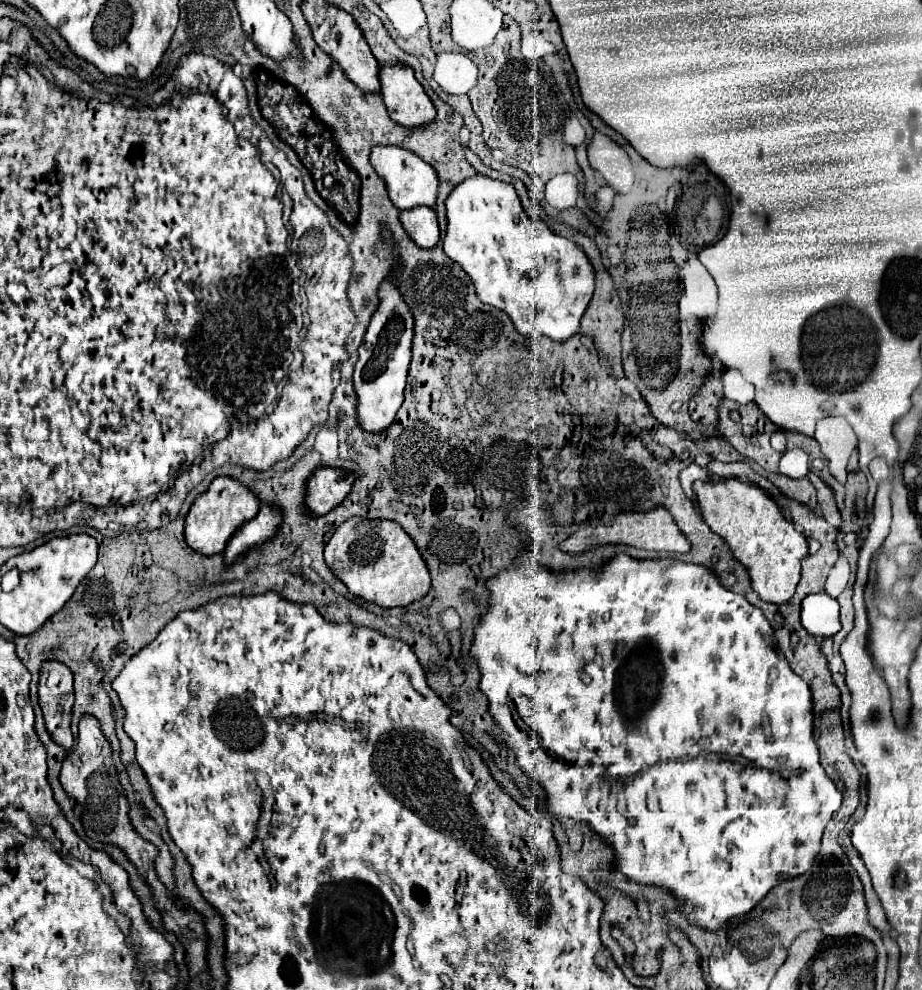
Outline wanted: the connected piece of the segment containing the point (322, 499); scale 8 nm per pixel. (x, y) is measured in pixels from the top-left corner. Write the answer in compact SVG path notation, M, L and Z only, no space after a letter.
M319 467L307 483L307 509L311 515L329 513L333 507L343 503L357 475L345 469Z

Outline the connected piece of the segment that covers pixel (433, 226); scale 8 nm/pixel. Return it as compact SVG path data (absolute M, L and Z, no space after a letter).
M415 207L415 211L401 211L401 223L409 237L423 249L433 249L439 241L439 225L435 211L429 207Z

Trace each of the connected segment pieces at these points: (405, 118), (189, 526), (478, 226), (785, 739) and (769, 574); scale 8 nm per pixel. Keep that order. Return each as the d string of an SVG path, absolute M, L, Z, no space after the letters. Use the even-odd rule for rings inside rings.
M381 67L381 95L389 117L405 129L429 127L437 109L409 67Z
M217 477L211 481L209 489L195 499L185 519L185 541L193 551L201 555L217 555L225 549L225 543L235 533L235 529L253 519L261 507L259 497L233 477Z
M475 175L465 183L459 183L459 187L455 187L447 197L445 205L445 253L469 275L479 301L505 311L511 317L515 331L531 337L533 341L539 341L539 337L549 337L551 341L567 341L579 333L579 319L583 317L593 295L593 265L575 241L553 233L547 223L531 219L525 213L513 185L483 175Z
M525 547L525 551L521 549L519 553L517 553L517 557L513 559L513 563L509 565L509 569L505 569L505 571L499 571L495 577L491 577L491 579L487 579L487 583L485 583L485 589L489 591L489 605L487 605L487 609L485 609L485 613L475 621L475 629L473 629L473 643L471 643L471 649L469 649L469 655L475 659L475 663L477 663L477 667L479 667L479 673L481 673L481 679L479 679L479 689L483 691L483 695L487 697L487 701L489 702L489 713L495 720L496 724L501 727L501 717L503 715L507 715L507 713L511 713L511 717L513 717L512 712L508 706L509 697L511 697L511 701L515 703L515 707L517 707L517 713L523 717L523 721L529 725L529 727L533 727L539 735L541 735L541 739L543 739L543 747L545 747L545 751L547 751L547 757L543 757L543 761L539 759L537 761L537 765L521 765L521 767L527 767L527 769L523 769L523 772L533 781L537 783L541 783L545 791L547 791L547 811L549 811L549 815L551 817L555 817L555 819L559 819L559 821L563 821L563 819L573 819L573 821L577 821L577 823L583 823L583 821L579 821L577 817L581 817L579 815L579 811L581 811L581 807L595 807L595 811L603 811L603 815L607 815L607 819L611 819L611 831L615 831L615 835L619 835L619 843L621 843L621 847L613 847L613 853L615 853L615 861L613 861L613 865L615 865L615 869L619 871L619 873L623 873L631 883L641 883L641 885L655 885L655 887L661 887L661 889L665 889L665 891L669 891L671 895L673 895L673 899L677 901L677 903L681 903L681 907L685 907L685 903L687 901L691 901L693 905L695 905L695 911L691 913L691 921L699 927L699 929L703 929L703 931L709 931L709 933L719 933L721 929L725 929L725 925L727 925L727 921L729 919L733 919L733 917L739 917L739 915L745 915L747 911L751 911L767 893L769 893L769 889L773 889L775 885L779 885L781 881L785 881L785 879L793 879L793 877L799 877L799 875L803 875L811 865L813 865L813 859L817 857L817 853L819 853L819 845L821 845L821 835L823 835L823 829L825 829L825 825L831 821L831 817L833 817L833 813L839 809L839 805L841 805L841 793L839 793L839 789L835 787L835 783L827 777L827 773L825 773L825 769L821 767L821 763L819 763L819 745L817 745L817 741L815 741L815 735L813 735L813 721L815 721L815 713L813 713L813 703L811 703L811 687L799 677L799 675L795 675L793 671L791 671L791 667L789 667L789 663L787 663L787 659L783 657L783 653L777 649L777 643L775 643L775 635L773 635L773 629L771 629L771 625L767 623L767 619L763 617L763 613L761 613L761 609L759 607L753 607L743 595L739 595L739 593L733 593L733 591L729 591L729 589L725 589L723 585L721 585L721 581L719 581L719 577L711 571L711 569L707 569L707 567L701 567L701 565L693 565L693 563L683 563L683 561L675 561L675 559L657 559L657 561L651 561L651 559L633 559L633 557L629 557L629 555L625 555L625 553L619 553L619 555L615 555L615 557L611 557L611 559L607 559L607 561L603 561L603 565L599 567L599 569L587 569L587 567L581 567L581 569L563 569L563 571L553 571L553 569L549 569L549 567L543 567L543 565L539 565L537 563L537 559L535 559L535 553L529 549L529 547ZM649 633L655 633L655 699L617 699L617 691L619 691L619 685L617 685L617 689L615 689L615 671L619 669L619 665L621 665L621 661L625 659L625 655L629 653L629 649L633 647L633 645L637 645L637 643L643 643L643 639L645 639L645 635L649 635ZM617 643L625 643L625 647L627 649L623 649L621 647L621 651L617 651ZM581 667L587 671L587 675L593 679L593 681L589 681L589 683L583 683L581 681L581 677L579 677L579 671L581 671ZM643 771L651 771L649 773L649 777L645 777L647 779L647 783L649 783L649 797L647 797L647 815L643 817L643 815L627 815L627 811L621 811L617 805L615 805L615 801L607 801L605 799L605 793L609 793L607 791L607 785L610 784L609 777L613 777L613 779L621 779L621 777L633 777L632 781L627 783L633 783L635 781L634 777L639 777L639 775L643 775Z
M739 479L695 481L693 485L699 509L711 531L725 539L733 557L749 571L753 589L759 597L773 605L787 603L801 575L801 563L809 555L807 537L789 523L777 503L757 485Z

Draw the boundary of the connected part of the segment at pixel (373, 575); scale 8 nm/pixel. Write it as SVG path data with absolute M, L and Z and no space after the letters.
M363 517L347 519L325 545L325 563L349 593L385 609L405 607L421 599L431 587L431 577L415 543L403 527L393 521L373 521Z

